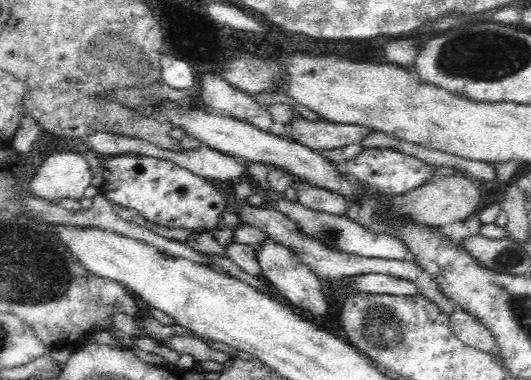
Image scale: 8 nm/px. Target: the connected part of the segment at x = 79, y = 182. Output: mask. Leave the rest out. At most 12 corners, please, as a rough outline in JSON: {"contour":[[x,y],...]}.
{"contour":[[51,154],[29,191],[49,203],[80,200],[91,185],[85,158]]}

